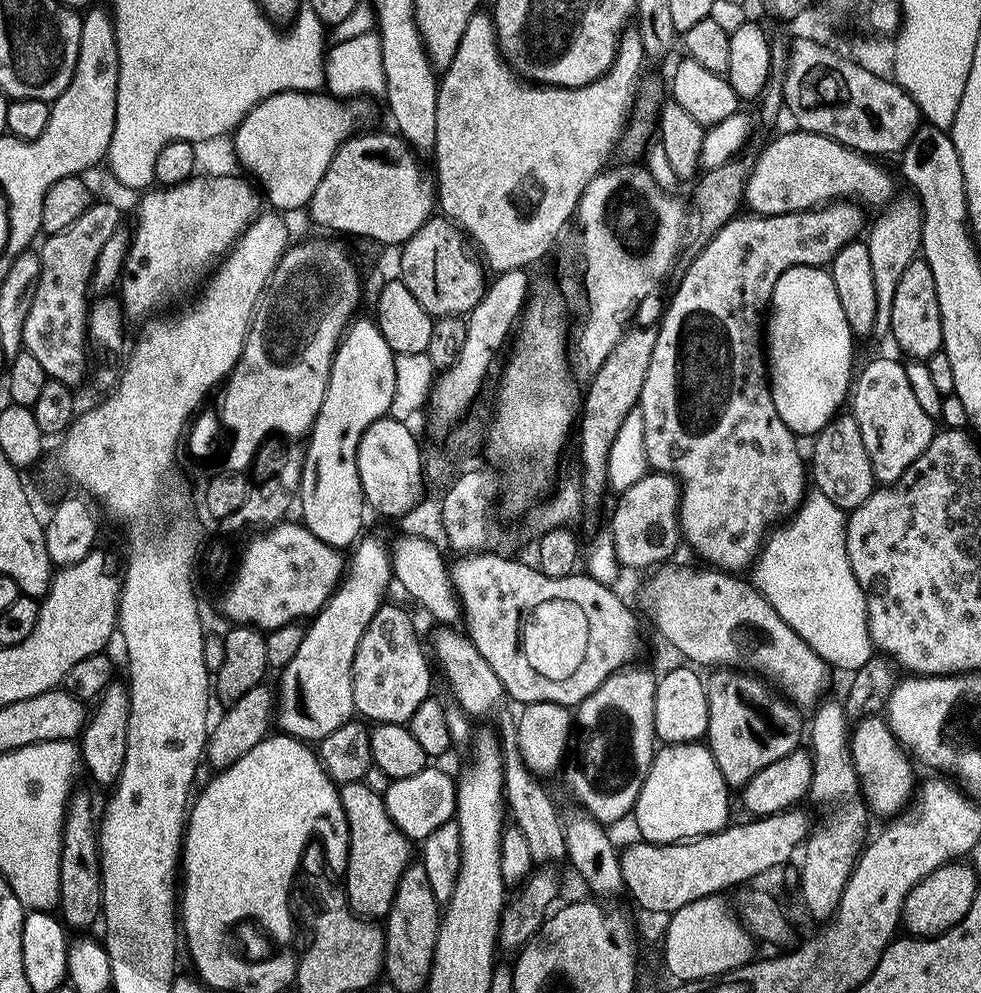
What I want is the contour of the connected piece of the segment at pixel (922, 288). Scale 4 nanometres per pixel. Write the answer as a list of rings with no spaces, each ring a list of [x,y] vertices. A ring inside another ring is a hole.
[[[922,258],[914,259],[910,266],[906,266],[906,271],[902,273],[902,278],[898,278],[898,290],[894,290],[894,307],[890,309],[890,340],[893,340],[902,351],[905,357],[927,362],[930,354],[941,351],[944,346],[942,338],[942,314],[938,310],[938,286],[934,286],[934,270]]]

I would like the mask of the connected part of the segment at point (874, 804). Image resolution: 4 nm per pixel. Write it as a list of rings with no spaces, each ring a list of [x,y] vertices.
[[[873,714],[857,723],[850,732],[850,749],[864,803],[875,815],[877,812],[880,816],[888,816],[886,818],[903,813],[914,796],[914,764],[908,753],[896,741],[896,735],[889,730],[887,719],[883,715]]]

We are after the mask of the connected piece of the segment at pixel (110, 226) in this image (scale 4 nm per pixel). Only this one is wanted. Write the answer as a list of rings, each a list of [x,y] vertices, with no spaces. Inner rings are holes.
[[[93,202],[66,230],[49,235],[48,240],[38,248],[40,257],[40,280],[36,284],[34,302],[30,302],[30,314],[26,314],[26,326],[22,326],[23,351],[34,354],[51,379],[69,386],[85,383],[90,372],[90,349],[88,346],[88,309],[90,307],[89,284],[91,272],[102,246],[109,241],[114,228],[122,224],[120,212],[112,204]]]

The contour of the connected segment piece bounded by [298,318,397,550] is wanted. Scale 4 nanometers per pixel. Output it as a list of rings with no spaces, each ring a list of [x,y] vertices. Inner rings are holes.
[[[353,319],[344,331],[340,345],[336,347],[326,394],[322,398],[322,406],[318,410],[316,420],[312,423],[312,430],[306,437],[304,465],[298,495],[298,510],[300,506],[300,512],[304,515],[302,517],[304,527],[310,530],[310,534],[314,534],[314,538],[326,542],[332,548],[341,550],[355,545],[365,531],[363,528],[366,494],[362,490],[362,482],[356,465],[356,451],[360,435],[374,422],[385,419],[391,413],[394,402],[397,355],[390,350],[390,346],[386,346],[386,338],[382,338],[375,319],[360,319]]]

